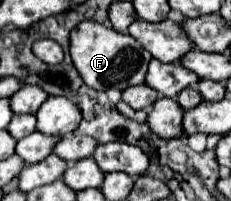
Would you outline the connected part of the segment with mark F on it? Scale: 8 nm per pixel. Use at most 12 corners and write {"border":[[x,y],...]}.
{"border":[[90,20],[70,32],[84,84],[142,84],[148,54],[130,34]]}

